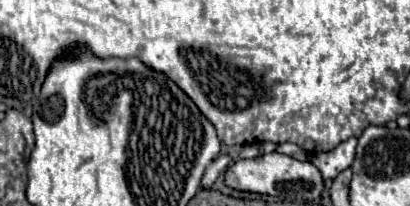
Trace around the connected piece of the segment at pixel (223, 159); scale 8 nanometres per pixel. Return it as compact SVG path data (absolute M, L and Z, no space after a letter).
M228 155L216 157L216 159L208 165L208 169L206 169L204 177L202 177L202 189L210 189L212 183L216 181L216 177L218 177L228 165L230 165L230 157L228 157Z

